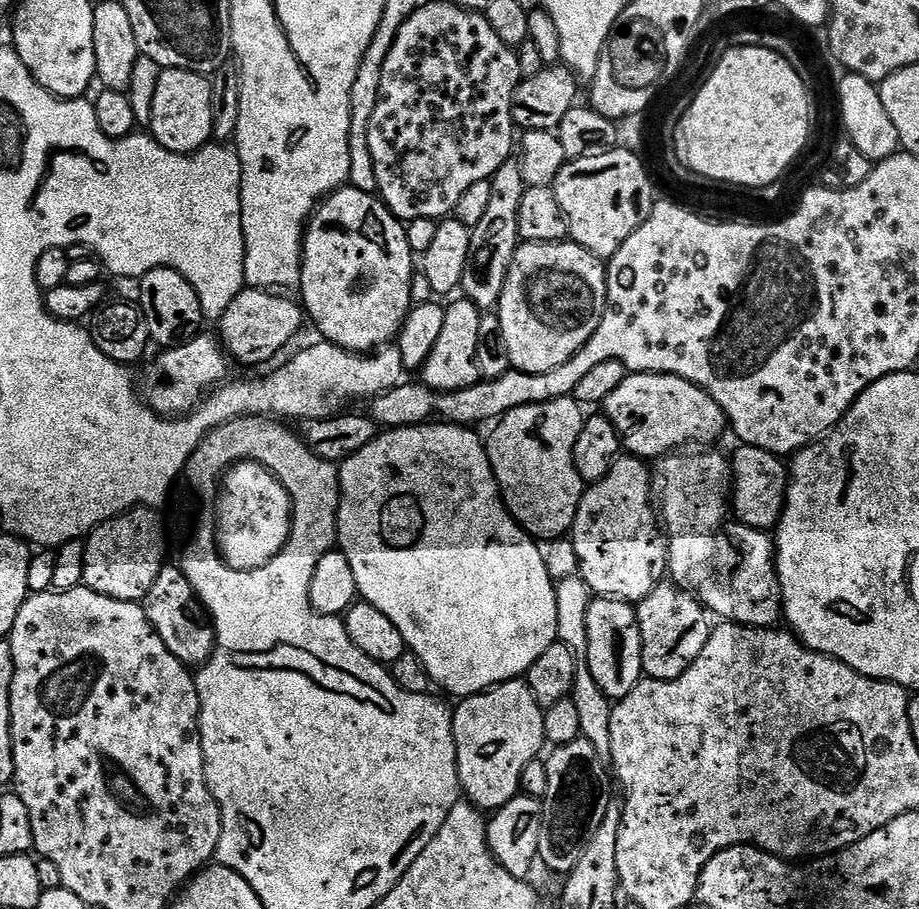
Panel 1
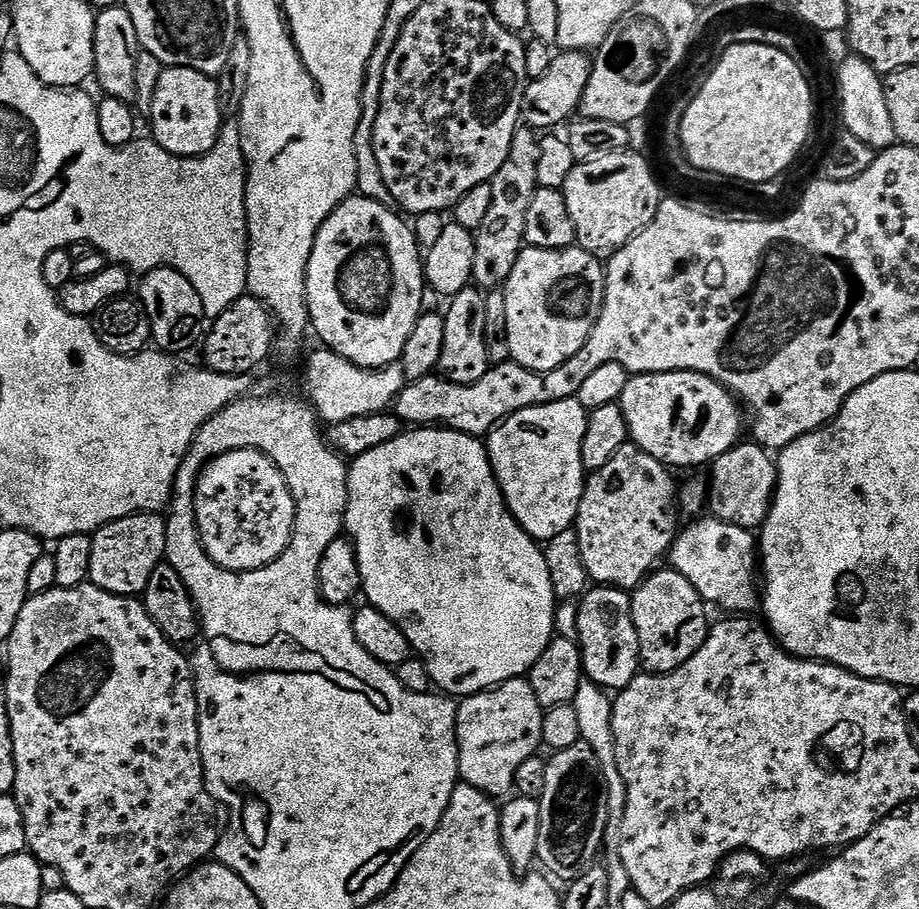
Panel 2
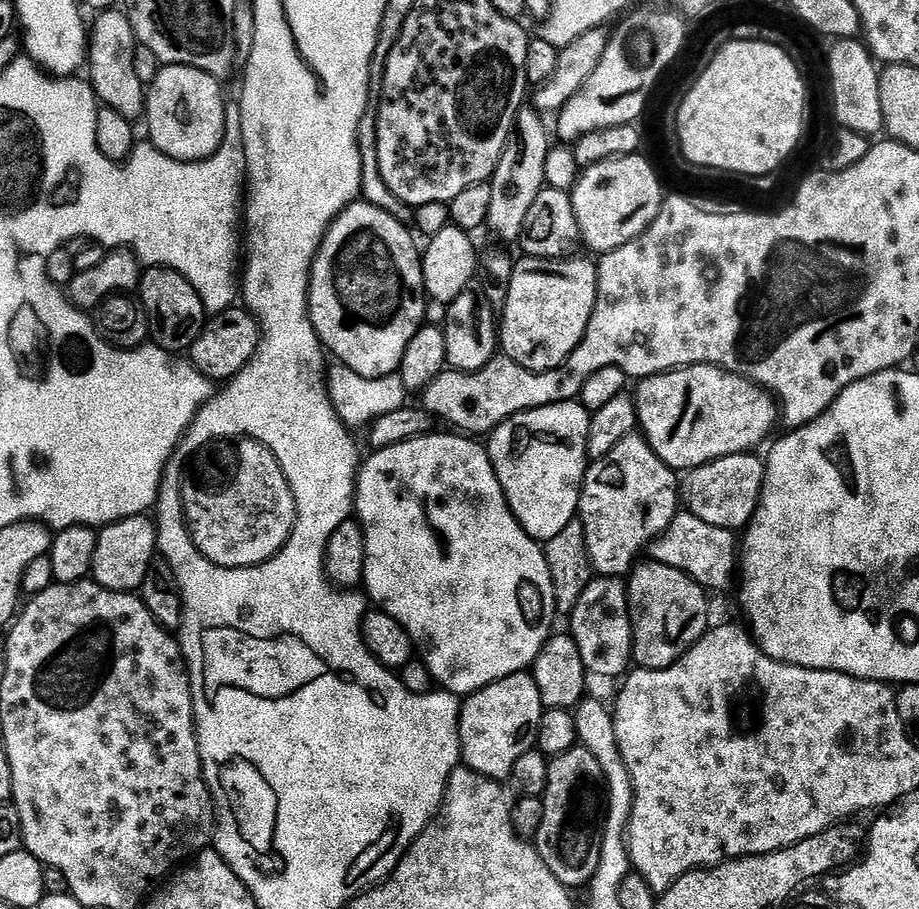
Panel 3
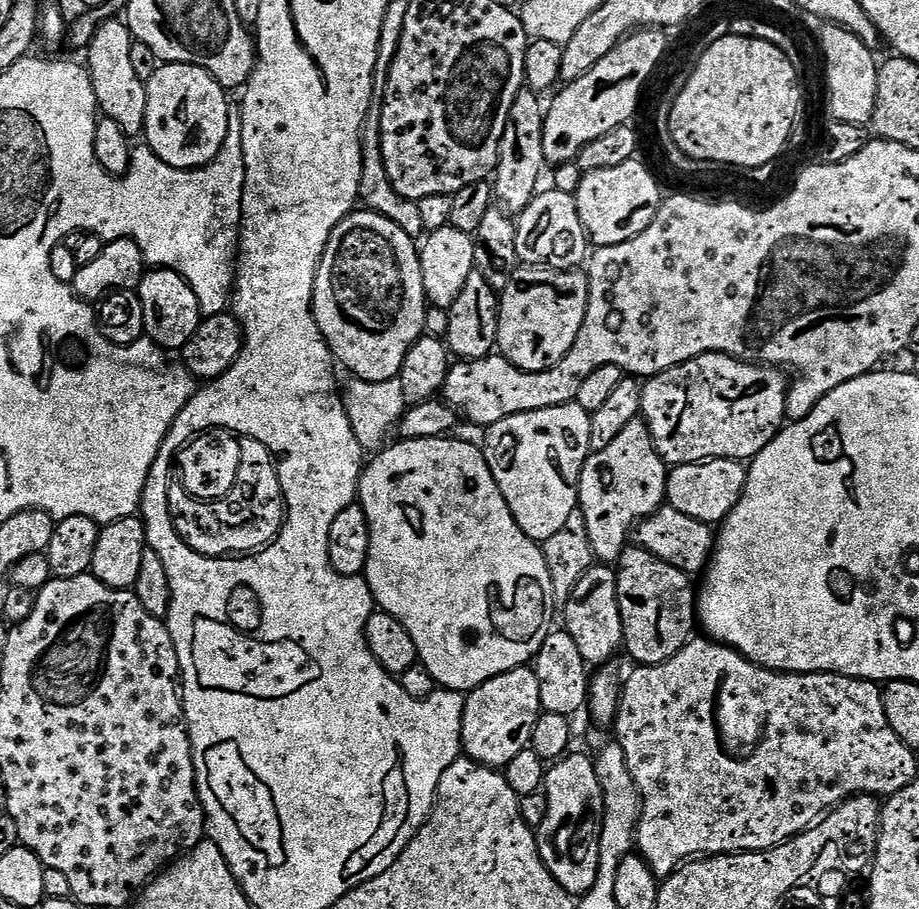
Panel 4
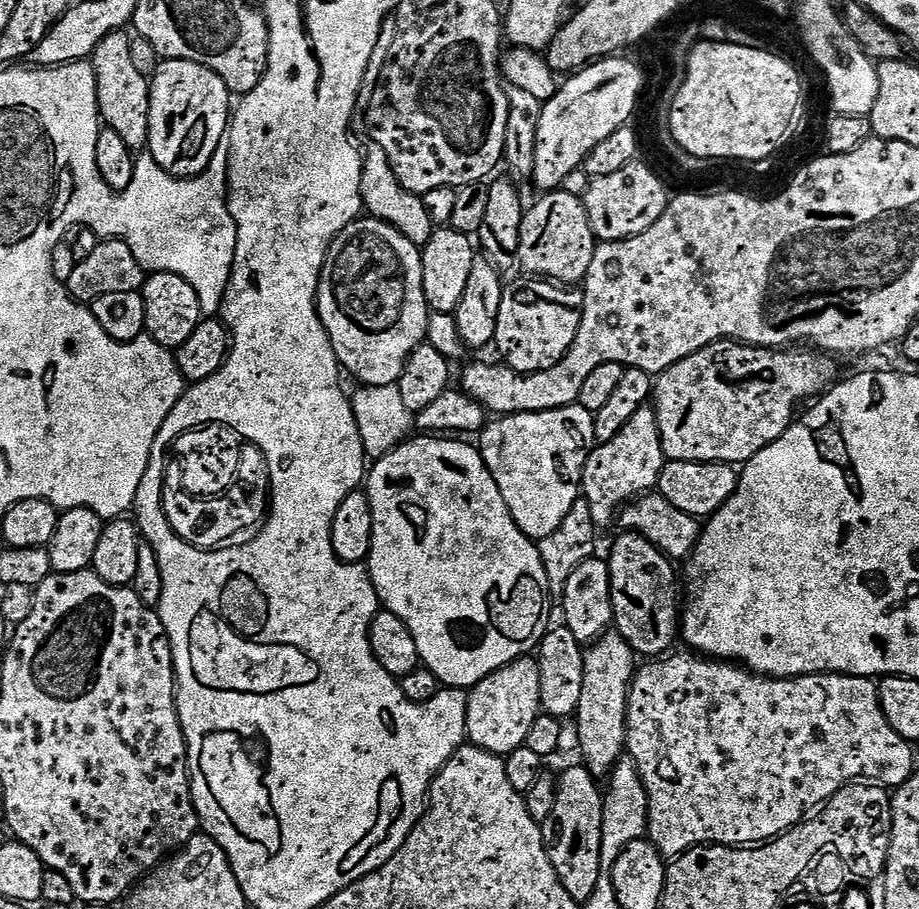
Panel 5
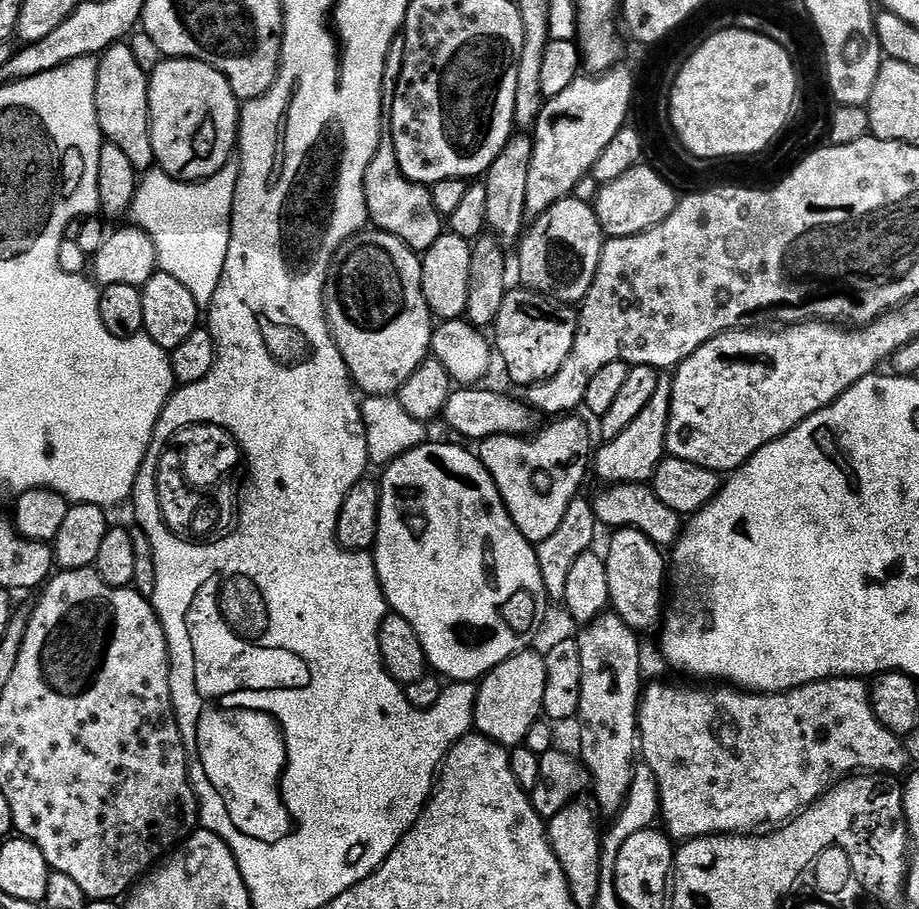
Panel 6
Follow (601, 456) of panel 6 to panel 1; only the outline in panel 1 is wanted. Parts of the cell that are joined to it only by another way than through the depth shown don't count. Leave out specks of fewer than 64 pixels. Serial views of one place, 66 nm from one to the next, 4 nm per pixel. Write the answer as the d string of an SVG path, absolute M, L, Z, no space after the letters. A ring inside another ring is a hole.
M631 454L621 455L610 468L610 474L606 474L606 478L602 478L597 484L590 484L585 487L584 497L580 499L578 506L578 514L572 523L572 531L570 539L574 546L579 564L578 574L586 582L586 586L592 591L593 597L605 596L606 598L614 598L615 600L625 600L627 604L636 606L640 601L649 596L655 589L658 582L665 579L668 572L668 537L665 529L662 527L661 521L658 519L658 508L654 503L654 476L648 473L648 468L643 459L637 458Z

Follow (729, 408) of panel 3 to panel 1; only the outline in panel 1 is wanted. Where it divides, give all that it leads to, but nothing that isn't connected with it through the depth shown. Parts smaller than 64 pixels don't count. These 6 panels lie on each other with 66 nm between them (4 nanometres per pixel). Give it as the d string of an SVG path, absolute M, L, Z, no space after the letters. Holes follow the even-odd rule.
M666 372L629 374L622 382L622 386L618 386L618 390L614 390L614 394L610 394L610 398L604 400L602 412L612 423L614 430L618 430L621 445L637 458L649 458L648 456L663 458L677 450L687 449L684 448L687 444L712 446L715 445L712 443L723 434L724 428L726 432L726 414L720 409L720 404L714 402L712 395L694 382L686 378L669 376Z

